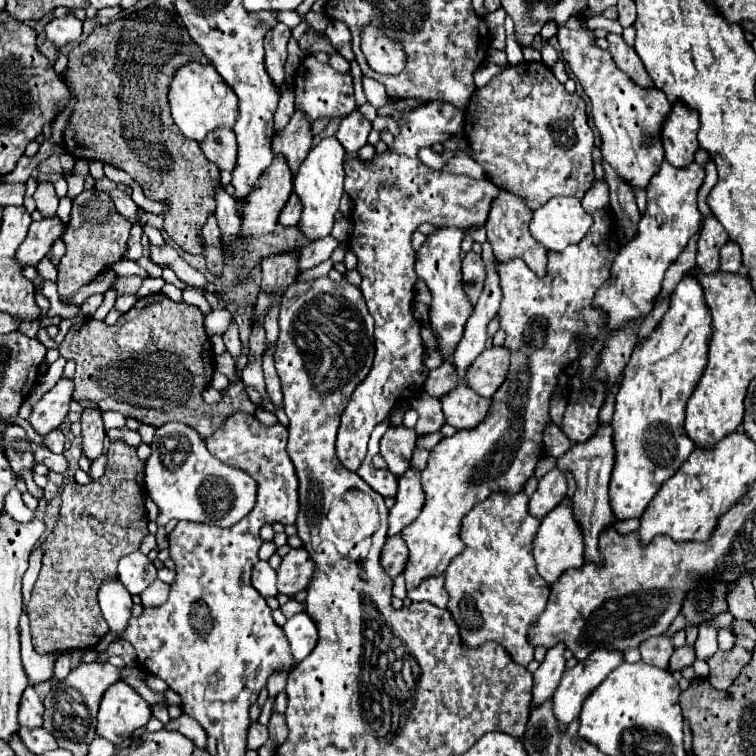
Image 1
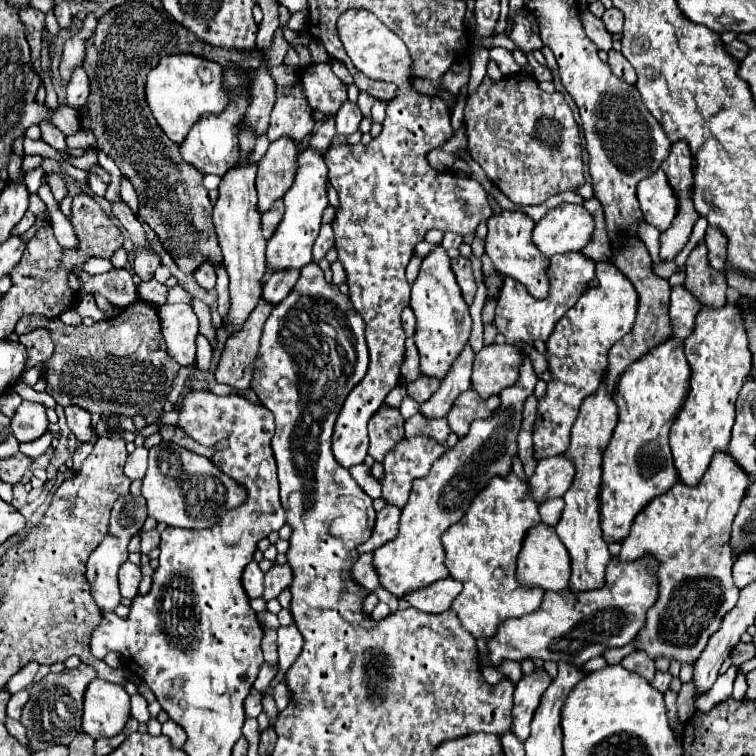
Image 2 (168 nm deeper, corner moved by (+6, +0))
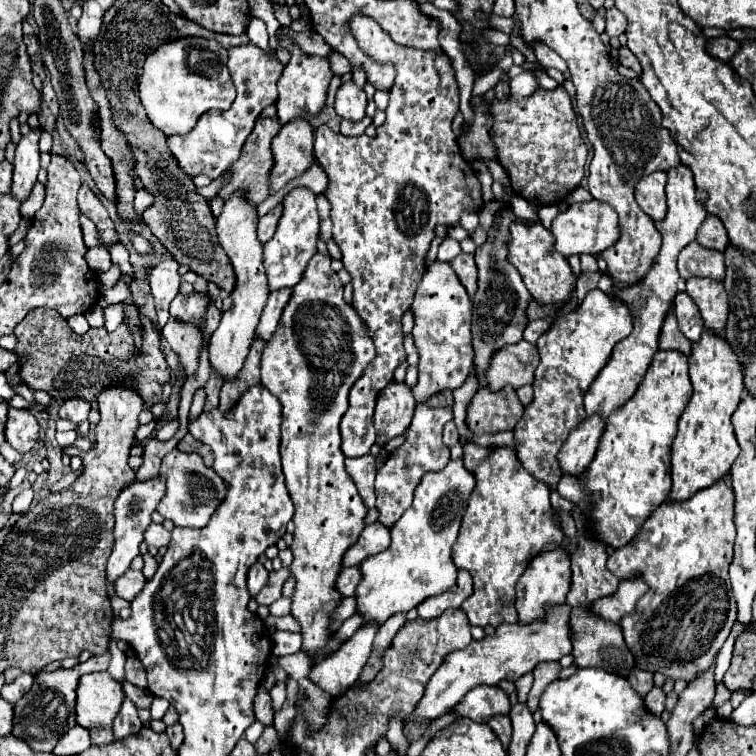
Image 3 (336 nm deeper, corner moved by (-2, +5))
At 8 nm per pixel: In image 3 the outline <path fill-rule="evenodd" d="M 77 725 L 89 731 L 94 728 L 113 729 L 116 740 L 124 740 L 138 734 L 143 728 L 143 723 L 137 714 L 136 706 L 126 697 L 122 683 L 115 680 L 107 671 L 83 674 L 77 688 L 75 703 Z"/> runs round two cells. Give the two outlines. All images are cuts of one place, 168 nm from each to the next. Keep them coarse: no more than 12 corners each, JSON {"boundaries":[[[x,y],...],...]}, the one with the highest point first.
{"boundaries":[[[107,671],[83,674],[77,725],[113,729],[125,698]],[[123,699],[113,723],[113,736],[124,740],[138,734],[143,723],[136,706]]]}

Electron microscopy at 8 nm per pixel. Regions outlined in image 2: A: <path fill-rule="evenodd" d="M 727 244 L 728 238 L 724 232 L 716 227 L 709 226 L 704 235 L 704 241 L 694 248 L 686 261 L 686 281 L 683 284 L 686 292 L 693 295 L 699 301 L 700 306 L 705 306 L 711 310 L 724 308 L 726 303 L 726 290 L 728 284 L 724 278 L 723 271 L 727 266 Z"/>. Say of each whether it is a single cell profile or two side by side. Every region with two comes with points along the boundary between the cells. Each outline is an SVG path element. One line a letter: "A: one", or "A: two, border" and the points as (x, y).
A: two, border (703, 241), (706, 247), (706, 261), (708, 265), (722, 272)

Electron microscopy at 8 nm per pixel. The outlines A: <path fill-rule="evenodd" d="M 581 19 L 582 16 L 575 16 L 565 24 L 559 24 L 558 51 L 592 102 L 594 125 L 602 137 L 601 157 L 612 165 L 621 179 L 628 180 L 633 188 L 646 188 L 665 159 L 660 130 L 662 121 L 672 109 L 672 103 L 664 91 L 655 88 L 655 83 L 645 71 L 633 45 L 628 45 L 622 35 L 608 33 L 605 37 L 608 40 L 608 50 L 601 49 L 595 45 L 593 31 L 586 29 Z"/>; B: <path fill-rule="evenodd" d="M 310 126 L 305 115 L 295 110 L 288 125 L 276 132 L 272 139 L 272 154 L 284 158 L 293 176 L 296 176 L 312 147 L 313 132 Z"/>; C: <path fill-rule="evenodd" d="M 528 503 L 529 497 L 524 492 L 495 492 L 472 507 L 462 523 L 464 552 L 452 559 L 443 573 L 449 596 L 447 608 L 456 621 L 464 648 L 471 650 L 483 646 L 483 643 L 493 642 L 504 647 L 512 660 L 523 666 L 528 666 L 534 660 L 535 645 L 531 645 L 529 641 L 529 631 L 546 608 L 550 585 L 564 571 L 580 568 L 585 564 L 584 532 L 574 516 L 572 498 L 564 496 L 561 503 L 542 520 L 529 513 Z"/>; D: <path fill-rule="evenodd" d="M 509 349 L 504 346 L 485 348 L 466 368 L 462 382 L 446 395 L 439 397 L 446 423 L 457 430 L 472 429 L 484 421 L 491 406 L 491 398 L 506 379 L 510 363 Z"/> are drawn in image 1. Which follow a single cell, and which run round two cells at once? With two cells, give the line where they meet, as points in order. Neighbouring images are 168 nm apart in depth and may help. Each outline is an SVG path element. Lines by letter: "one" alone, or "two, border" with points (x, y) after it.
A: two, border (607, 50), (613, 62), (637, 84), (646, 88), (654, 88)
B: one
C: two, border (541, 520), (532, 540), (531, 551), (537, 573), (545, 582), (550, 584)
D: two, border (462, 382), (465, 382), (478, 394), (490, 398)

